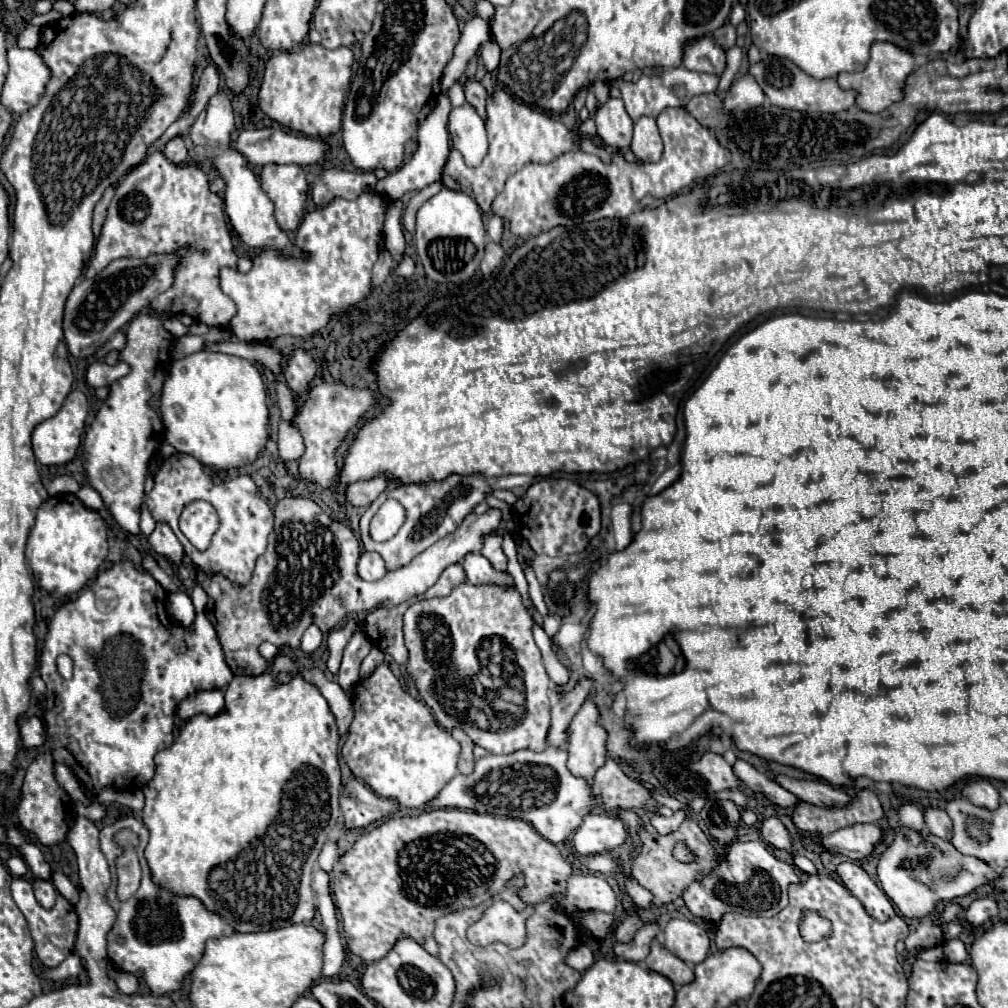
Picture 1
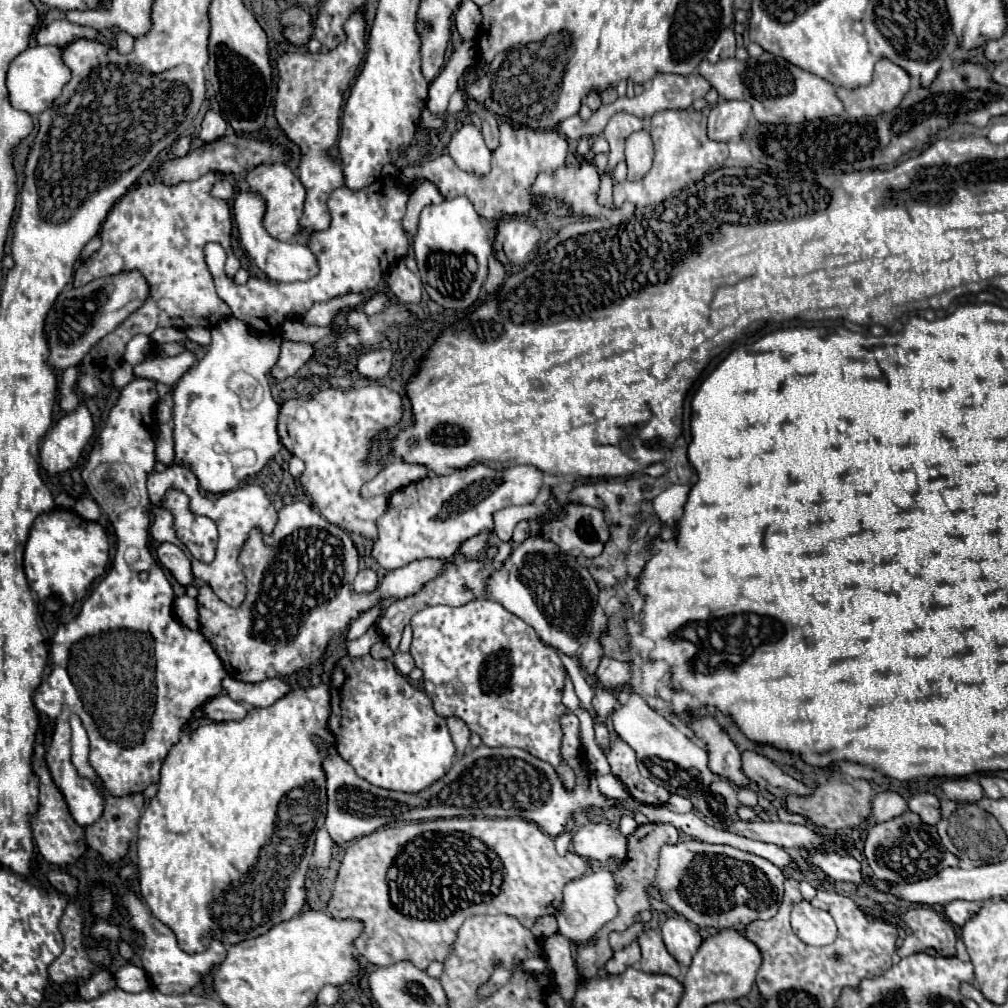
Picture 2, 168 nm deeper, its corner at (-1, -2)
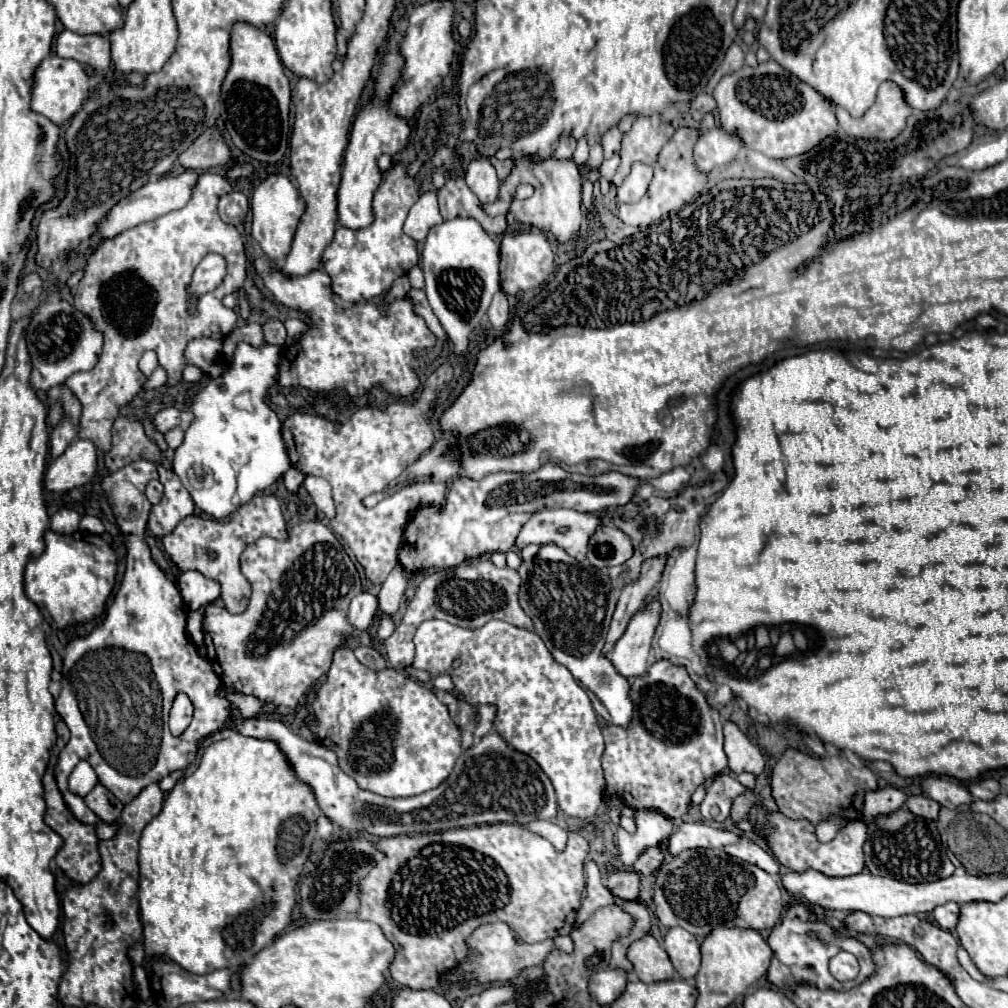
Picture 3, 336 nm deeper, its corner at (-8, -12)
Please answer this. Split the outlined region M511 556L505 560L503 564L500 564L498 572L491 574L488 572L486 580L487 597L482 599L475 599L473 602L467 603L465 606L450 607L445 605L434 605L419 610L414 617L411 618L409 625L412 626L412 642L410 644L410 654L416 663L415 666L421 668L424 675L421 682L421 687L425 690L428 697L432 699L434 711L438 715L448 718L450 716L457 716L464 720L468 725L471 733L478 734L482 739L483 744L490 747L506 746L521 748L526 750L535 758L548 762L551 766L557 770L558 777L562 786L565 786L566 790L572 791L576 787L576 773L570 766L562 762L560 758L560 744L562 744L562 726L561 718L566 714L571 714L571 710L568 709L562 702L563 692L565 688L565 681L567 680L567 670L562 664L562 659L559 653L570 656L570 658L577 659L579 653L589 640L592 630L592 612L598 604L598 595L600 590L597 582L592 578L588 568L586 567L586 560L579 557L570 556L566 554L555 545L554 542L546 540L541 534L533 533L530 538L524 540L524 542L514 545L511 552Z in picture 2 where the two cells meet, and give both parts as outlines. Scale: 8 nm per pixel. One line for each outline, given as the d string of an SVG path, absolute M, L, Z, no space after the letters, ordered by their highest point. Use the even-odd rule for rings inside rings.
M533 533L524 542L514 545L511 556L500 564L498 572L488 572L486 580L487 597L499 602L518 618L521 618L534 628L544 644L555 648L559 653L577 659L579 653L589 640L592 630L592 612L598 604L600 590L597 582L592 578L586 560L566 554L555 545L554 542L546 540L541 534Z
M488 597L475 599L465 606L423 608L414 614L409 625L412 626L410 654L415 666L424 673L421 687L432 699L434 711L444 719L457 716L464 720L471 733L478 734L486 746L521 748L548 762L557 770L562 786L568 791L574 790L576 773L560 758L561 718L571 714L571 710L562 702L567 670L559 651L544 644L532 626Z

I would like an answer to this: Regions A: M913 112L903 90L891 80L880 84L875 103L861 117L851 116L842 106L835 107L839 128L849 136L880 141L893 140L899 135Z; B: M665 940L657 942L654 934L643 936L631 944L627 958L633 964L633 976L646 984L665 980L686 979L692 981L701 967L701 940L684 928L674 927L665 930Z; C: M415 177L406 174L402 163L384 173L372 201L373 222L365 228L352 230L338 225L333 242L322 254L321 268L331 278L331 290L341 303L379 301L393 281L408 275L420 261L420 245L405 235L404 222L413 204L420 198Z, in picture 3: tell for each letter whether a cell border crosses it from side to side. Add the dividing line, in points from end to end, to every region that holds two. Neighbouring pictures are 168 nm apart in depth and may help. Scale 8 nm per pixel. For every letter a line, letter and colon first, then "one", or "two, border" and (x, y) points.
A: one
B: two, border (662, 941), (663, 949), (679, 977)
C: one

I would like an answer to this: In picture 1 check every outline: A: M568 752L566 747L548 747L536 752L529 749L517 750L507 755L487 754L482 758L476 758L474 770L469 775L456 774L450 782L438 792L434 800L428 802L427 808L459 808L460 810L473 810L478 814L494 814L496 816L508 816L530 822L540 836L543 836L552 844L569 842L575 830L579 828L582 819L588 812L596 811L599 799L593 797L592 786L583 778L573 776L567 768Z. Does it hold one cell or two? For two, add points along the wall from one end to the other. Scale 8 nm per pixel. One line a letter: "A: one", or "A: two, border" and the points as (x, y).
A: one

